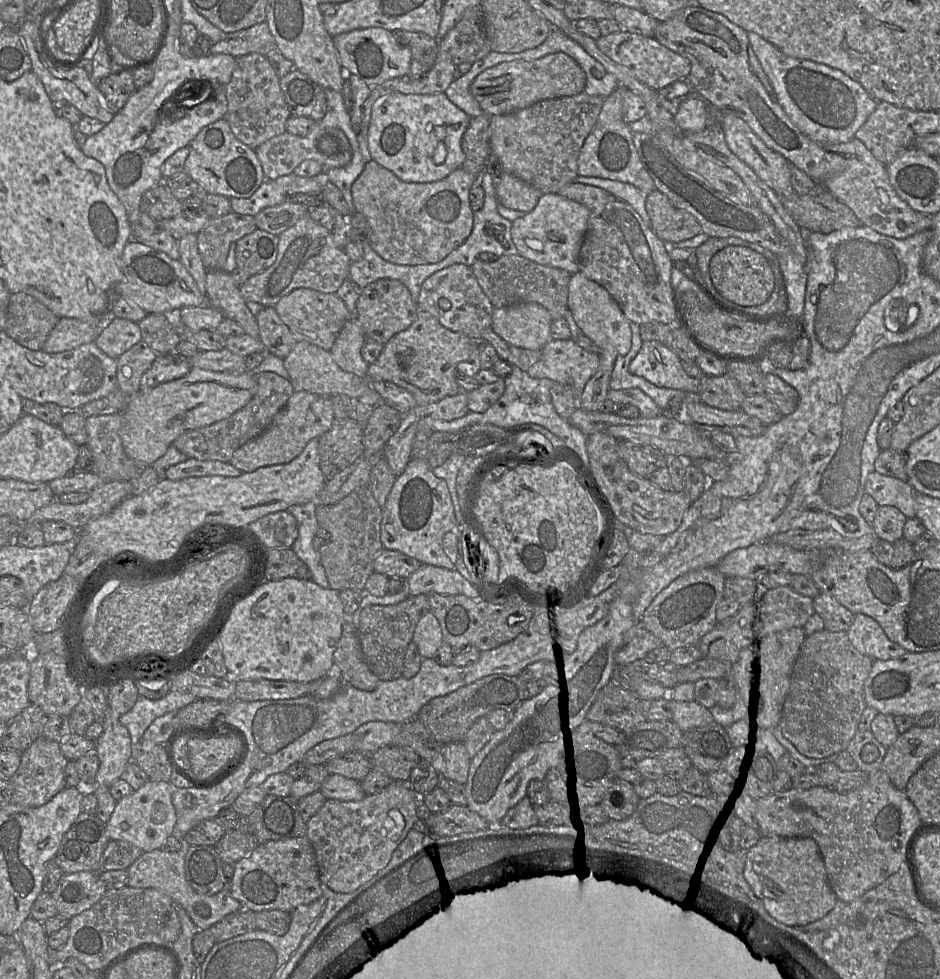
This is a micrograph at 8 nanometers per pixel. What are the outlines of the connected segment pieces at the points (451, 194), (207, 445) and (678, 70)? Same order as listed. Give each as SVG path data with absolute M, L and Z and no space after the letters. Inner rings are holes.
M368 160L363 172L354 182L352 186L352 195L353 195L353 204L354 212L361 213L368 221L368 231L367 237L364 237L369 241L372 248L385 260L398 264L398 265L421 265L421 264L432 264L442 261L447 255L449 255L454 249L462 245L473 229L473 210L471 208L470 202L470 190L471 188L478 183L478 175L472 174L465 170L463 167L460 167L453 171L446 178L428 183L412 183L405 182L399 179L392 171L383 167L374 160Z
M261 372L255 376L257 391L245 406L211 425L184 432L174 440L172 445L189 458L229 462L236 449L261 435L270 426L275 415L296 391L290 379L285 379L275 372Z
M618 31L595 40L600 51L614 62L626 67L641 83L658 91L672 82L687 77L690 61L660 44L654 37L645 37L626 31Z

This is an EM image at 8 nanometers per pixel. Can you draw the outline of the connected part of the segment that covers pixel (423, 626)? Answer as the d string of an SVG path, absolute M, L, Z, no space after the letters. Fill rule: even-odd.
M431 611L418 621L412 641L423 659L435 658L438 648L443 643L443 638L439 622Z

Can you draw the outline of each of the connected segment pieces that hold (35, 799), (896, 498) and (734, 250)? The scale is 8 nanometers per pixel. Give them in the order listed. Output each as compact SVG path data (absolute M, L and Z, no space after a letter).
M39 736L22 752L21 762L11 777L13 795L11 803L24 807L40 807L49 802L65 785L65 768L68 760L60 749L60 743Z
M871 472L866 480L865 493L870 495L878 506L892 506L907 518L915 518L916 492L908 481Z
M728 246L711 259L709 273L722 297L735 303L736 308L757 307L765 303L774 290L774 275L767 259L756 251L741 246Z

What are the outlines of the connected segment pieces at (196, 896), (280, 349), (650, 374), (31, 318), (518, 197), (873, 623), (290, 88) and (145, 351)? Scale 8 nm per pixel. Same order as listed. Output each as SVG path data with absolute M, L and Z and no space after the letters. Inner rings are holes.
M156 849L144 852L127 869L128 886L134 888L154 888L167 894L177 906L186 910L187 914L199 930L209 929L225 916L241 909L242 904L235 899L228 888L214 895L197 892L189 884L185 874L185 857L187 852Z
M272 306L263 307L255 317L266 352L284 359L297 343L288 326Z
M644 341L630 362L629 372L660 388L699 394L700 377L691 377L683 369L679 357L665 344Z
M17 292L10 296L4 331L18 344L41 350L59 319L33 296Z
M505 171L496 193L500 204L524 213L532 211L543 194L539 189Z
M855 614L854 622L847 633L853 647L873 660L896 659L907 653L903 647L887 637L876 620L867 615Z
M293 69L280 79L280 87L291 116L301 116L320 121L327 112L324 89L307 75Z
M144 340L123 353L117 359L117 390L127 397L140 390L140 379L150 368L158 354Z

